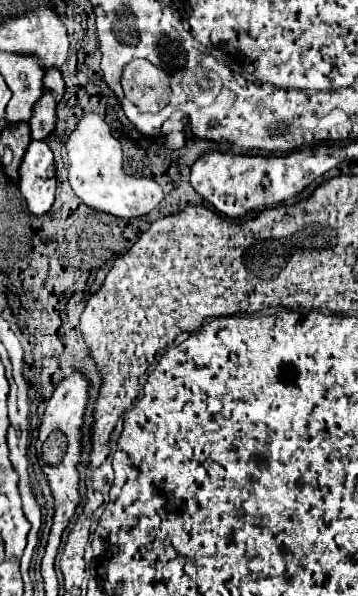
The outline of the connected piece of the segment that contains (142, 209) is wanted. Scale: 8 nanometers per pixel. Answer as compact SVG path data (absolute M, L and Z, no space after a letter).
M94 112L84 114L78 120L76 130L72 130L70 136L66 138L64 146L70 160L68 168L70 186L86 206L114 214L118 218L134 218L146 216L164 199L164 192L156 180L134 178L124 174L122 146L112 136L110 126L104 122L102 116Z

